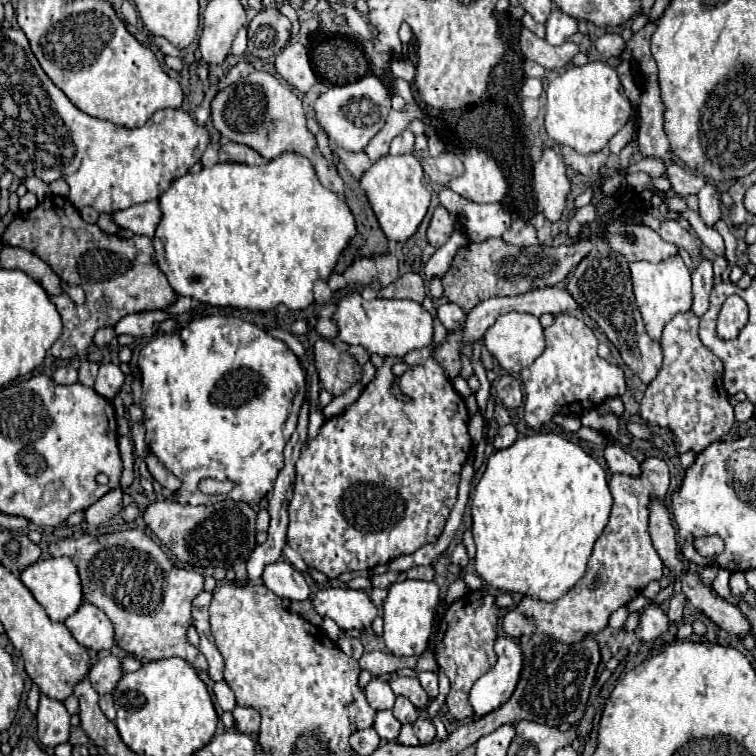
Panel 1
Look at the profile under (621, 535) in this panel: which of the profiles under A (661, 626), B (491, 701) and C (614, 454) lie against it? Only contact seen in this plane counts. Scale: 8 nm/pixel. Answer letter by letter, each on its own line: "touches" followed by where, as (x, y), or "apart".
A: touches (634, 598)
B: touches (510, 636)
C: touches (630, 475)

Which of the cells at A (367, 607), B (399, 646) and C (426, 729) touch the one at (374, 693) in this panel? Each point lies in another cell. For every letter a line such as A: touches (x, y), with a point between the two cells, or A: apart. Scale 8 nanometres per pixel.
A: apart
B: apart
C: apart

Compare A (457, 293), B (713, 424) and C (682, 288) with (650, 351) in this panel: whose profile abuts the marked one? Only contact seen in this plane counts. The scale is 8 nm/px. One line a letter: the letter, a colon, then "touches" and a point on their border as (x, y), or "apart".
A: touches (574, 268)
B: touches (661, 364)
C: touches (638, 308)

